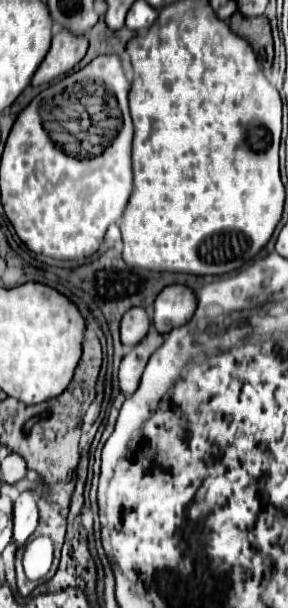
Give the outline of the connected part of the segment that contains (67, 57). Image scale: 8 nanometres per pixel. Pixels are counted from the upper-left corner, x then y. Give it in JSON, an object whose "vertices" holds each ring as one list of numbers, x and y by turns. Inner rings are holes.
{"vertices":[[60,30,52,38,52,48,48,50,44,62,38,66,32,86,38,88,42,84,48,84,56,80,58,76,68,74,86,54,88,40,84,36,72,36,66,30]]}

